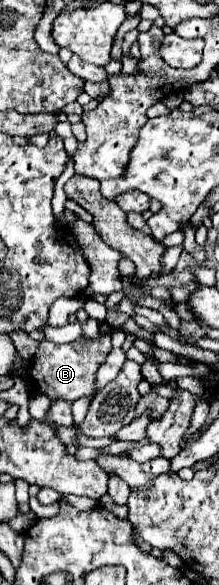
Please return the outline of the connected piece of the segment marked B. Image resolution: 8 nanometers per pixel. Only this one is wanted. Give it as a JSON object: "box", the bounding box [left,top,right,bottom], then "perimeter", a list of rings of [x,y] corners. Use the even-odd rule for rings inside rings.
{"box":[28,334,112,402],"perimeter":[[[84,334],[70,344],[54,344],[40,342],[36,354],[28,362],[28,384],[32,390],[46,394],[50,400],[68,400],[74,402],[84,396],[92,396],[96,388],[96,372],[98,366],[110,354],[112,344],[108,334],[100,334],[98,338],[86,338]]]}

